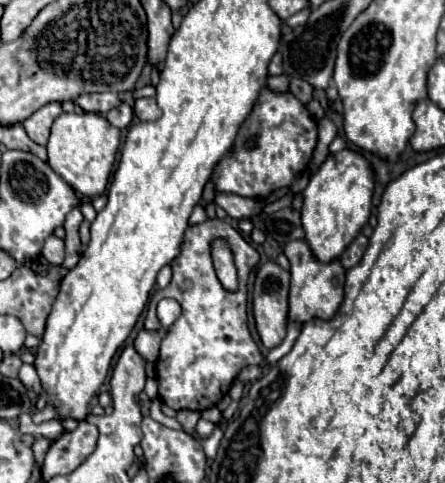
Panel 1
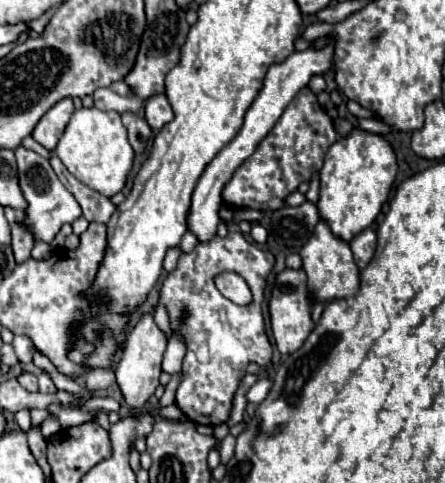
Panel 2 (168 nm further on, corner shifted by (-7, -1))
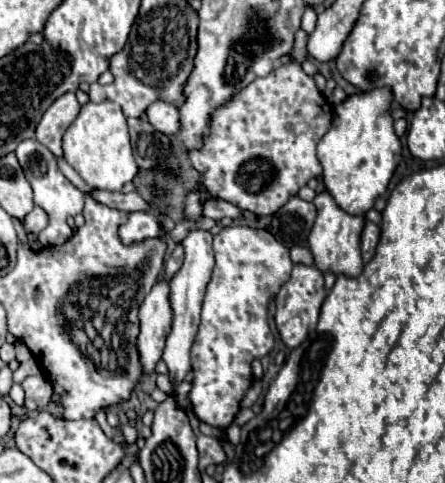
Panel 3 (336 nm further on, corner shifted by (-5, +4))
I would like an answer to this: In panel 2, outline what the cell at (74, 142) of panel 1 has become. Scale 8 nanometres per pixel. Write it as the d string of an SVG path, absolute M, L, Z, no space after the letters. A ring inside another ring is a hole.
M81 108L71 116L63 138L55 148L55 154L75 178L109 198L125 188L135 156L127 140L127 130L121 124L121 114L99 108Z

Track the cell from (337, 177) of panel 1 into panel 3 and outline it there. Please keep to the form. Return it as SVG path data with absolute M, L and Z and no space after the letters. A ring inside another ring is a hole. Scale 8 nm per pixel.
M373 89L347 97L335 107L333 127L317 145L325 191L349 215L365 215L373 209L375 199L387 191L389 179L399 165L401 143L393 131L393 119L389 115L391 99L389 89Z

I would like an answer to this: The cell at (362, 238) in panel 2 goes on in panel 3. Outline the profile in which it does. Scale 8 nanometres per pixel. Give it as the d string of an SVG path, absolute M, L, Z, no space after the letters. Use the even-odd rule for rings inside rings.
M365 221L363 233L361 233L361 255L363 263L369 263L371 257L375 255L375 247L379 243L379 227L371 221Z

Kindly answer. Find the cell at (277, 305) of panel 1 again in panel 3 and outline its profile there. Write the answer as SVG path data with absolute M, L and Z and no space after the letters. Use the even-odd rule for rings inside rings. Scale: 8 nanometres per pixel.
M295 265L291 271L289 281L281 287L277 293L277 313L275 313L275 323L277 331L281 335L281 341L293 349L305 341L305 337L315 329L317 319L319 319L319 309L325 299L327 291L323 289L323 273L313 267L313 265Z

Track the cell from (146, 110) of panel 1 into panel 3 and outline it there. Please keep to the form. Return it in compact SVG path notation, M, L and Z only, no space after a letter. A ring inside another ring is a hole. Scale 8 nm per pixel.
M155 101L147 107L147 119L149 123L165 135L173 135L179 129L179 111L175 105L169 105L167 101Z

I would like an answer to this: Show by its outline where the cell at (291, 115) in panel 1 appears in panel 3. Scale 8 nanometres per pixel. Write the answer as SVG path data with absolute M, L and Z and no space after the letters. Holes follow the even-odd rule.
M299 63L279 65L267 77L255 79L241 93L237 93L231 103L219 107L211 117L211 133L205 137L205 147L201 151L189 153L193 167L203 175L205 189L223 201L237 205L241 211L251 211L255 215L273 215L285 201L307 185L309 179L321 177L321 165L317 159L317 143L331 129L333 107L315 87L313 77L305 75Z

